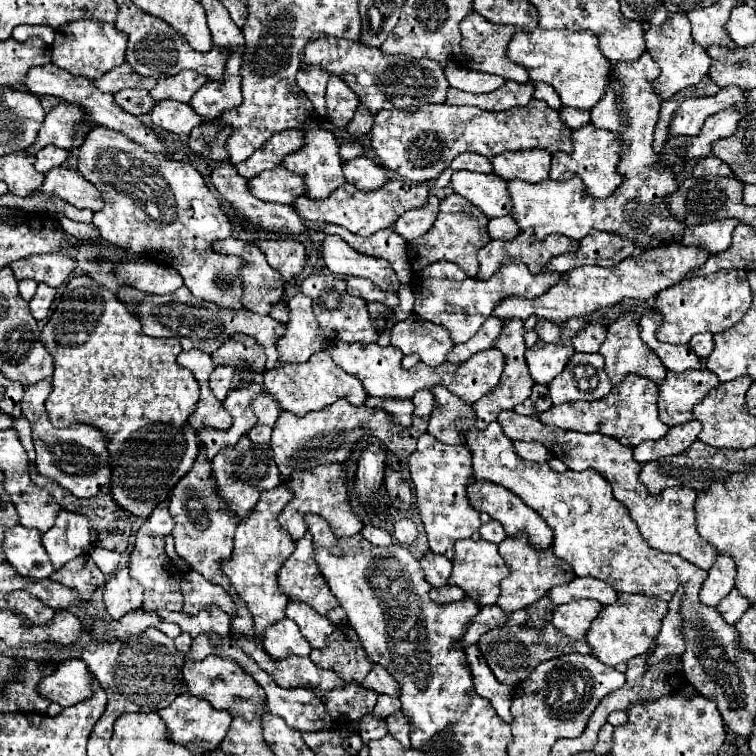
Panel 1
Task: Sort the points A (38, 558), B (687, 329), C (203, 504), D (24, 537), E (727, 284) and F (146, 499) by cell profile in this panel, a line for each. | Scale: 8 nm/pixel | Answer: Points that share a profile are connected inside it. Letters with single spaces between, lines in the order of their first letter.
A D
B E
C
F

